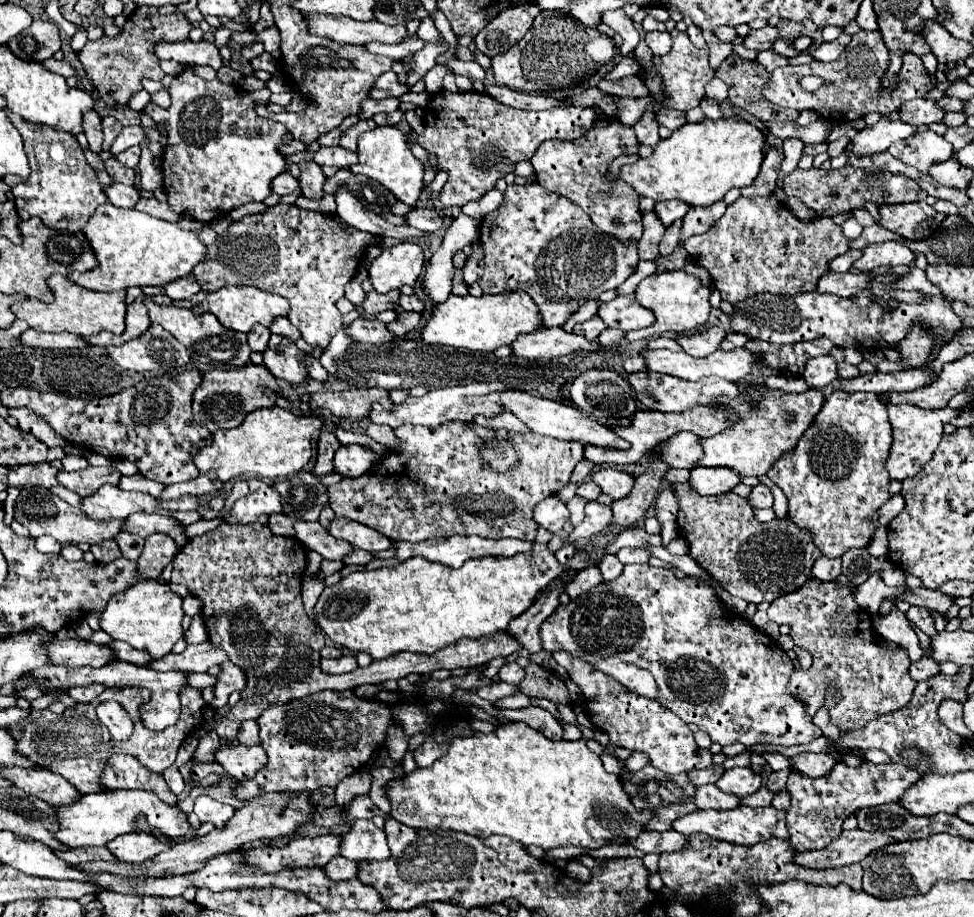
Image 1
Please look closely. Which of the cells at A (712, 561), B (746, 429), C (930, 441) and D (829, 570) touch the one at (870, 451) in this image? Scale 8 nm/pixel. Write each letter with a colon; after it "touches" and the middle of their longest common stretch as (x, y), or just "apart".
A: touches (806, 532)
B: touches (799, 438)
C: touches (891, 442)
D: touches (831, 558)

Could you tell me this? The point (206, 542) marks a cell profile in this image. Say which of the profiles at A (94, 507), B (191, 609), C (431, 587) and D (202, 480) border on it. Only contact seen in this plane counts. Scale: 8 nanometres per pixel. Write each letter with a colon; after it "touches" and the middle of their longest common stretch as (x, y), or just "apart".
A: apart
B: touches (198, 600)
C: touches (442, 647)
D: apart

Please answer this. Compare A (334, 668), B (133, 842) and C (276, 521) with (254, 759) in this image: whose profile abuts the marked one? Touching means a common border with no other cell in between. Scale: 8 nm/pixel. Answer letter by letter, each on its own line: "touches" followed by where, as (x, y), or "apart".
A: apart
B: apart
C: apart

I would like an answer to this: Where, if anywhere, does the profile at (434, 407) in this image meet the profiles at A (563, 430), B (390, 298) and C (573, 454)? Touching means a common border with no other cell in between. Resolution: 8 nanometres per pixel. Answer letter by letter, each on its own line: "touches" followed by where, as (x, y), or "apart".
A: touches (496, 391)
B: apart
C: touches (430, 426)

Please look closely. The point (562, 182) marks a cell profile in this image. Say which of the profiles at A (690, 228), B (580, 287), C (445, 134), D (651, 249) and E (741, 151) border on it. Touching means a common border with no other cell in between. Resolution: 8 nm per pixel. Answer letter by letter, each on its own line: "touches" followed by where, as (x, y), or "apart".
A: apart
B: touches (586, 214)
C: touches (562, 139)
D: touches (642, 228)
E: touches (630, 186)

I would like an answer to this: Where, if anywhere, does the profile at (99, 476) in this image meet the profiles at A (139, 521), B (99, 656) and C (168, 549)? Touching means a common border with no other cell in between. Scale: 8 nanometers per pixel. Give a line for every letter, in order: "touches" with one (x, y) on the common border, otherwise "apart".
A: apart
B: apart
C: apart

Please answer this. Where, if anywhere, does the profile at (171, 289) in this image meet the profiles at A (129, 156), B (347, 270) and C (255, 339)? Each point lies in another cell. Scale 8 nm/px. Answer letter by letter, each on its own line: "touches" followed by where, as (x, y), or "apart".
A: apart
B: touches (196, 281)
C: apart

